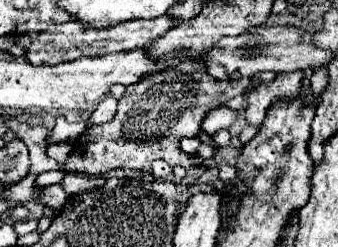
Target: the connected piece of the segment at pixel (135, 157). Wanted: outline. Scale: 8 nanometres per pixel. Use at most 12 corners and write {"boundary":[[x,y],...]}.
{"boundary":[[191,60],[127,86],[63,170],[183,168],[207,112],[241,94]]}

